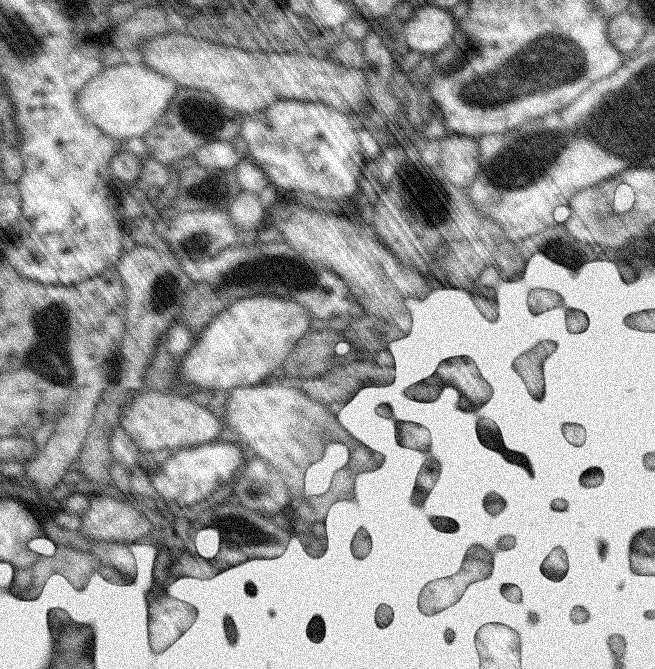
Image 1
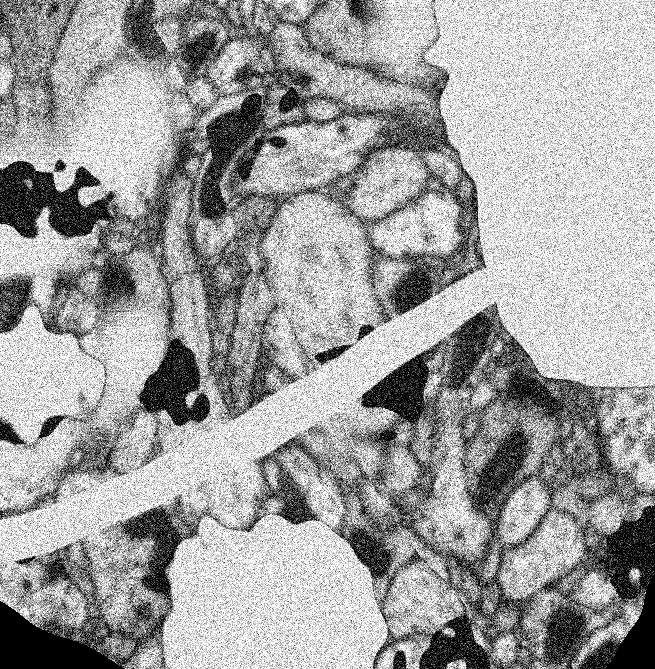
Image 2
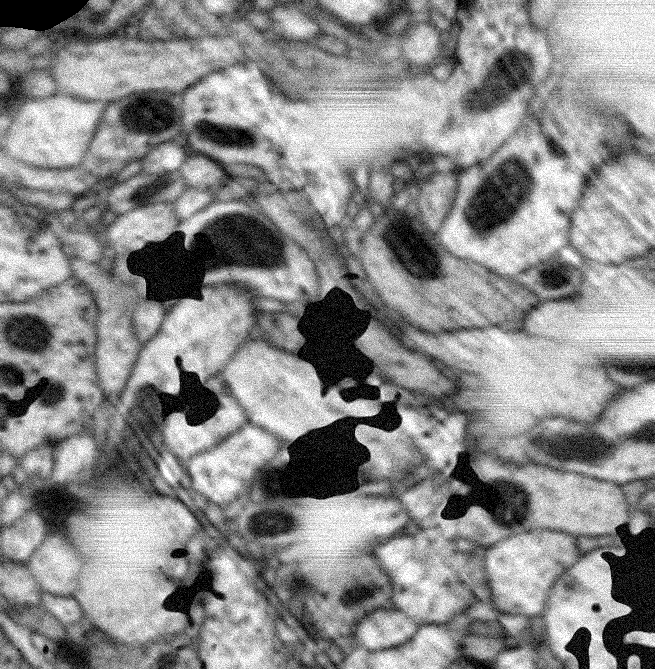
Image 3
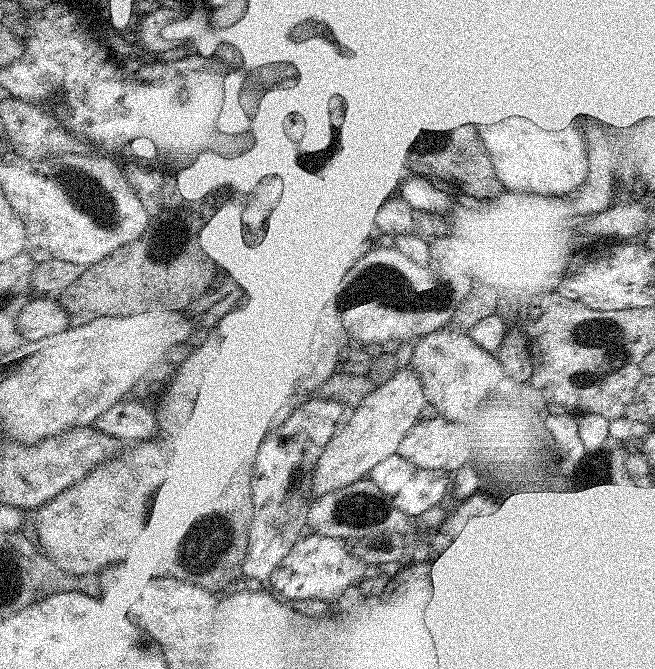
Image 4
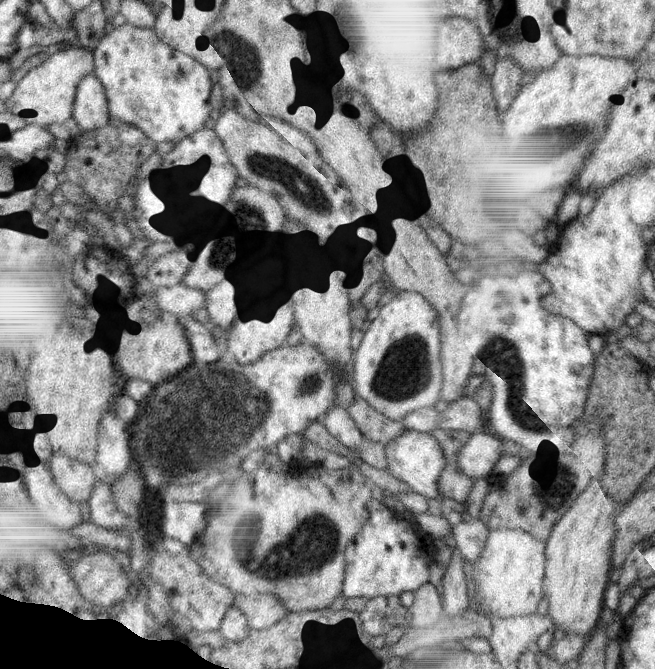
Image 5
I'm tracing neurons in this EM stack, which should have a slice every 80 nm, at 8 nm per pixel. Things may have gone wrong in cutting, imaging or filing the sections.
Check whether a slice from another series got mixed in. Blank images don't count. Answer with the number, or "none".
none

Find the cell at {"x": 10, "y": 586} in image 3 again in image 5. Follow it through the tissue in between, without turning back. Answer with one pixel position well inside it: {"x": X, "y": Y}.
{"x": 50, "y": 504}

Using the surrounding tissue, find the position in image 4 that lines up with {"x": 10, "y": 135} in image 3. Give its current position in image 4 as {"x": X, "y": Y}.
{"x": 573, "y": 154}

